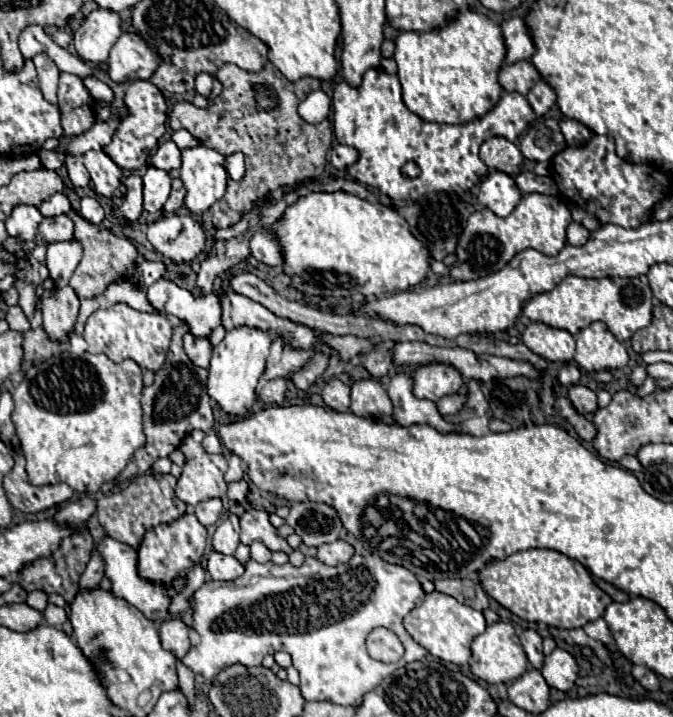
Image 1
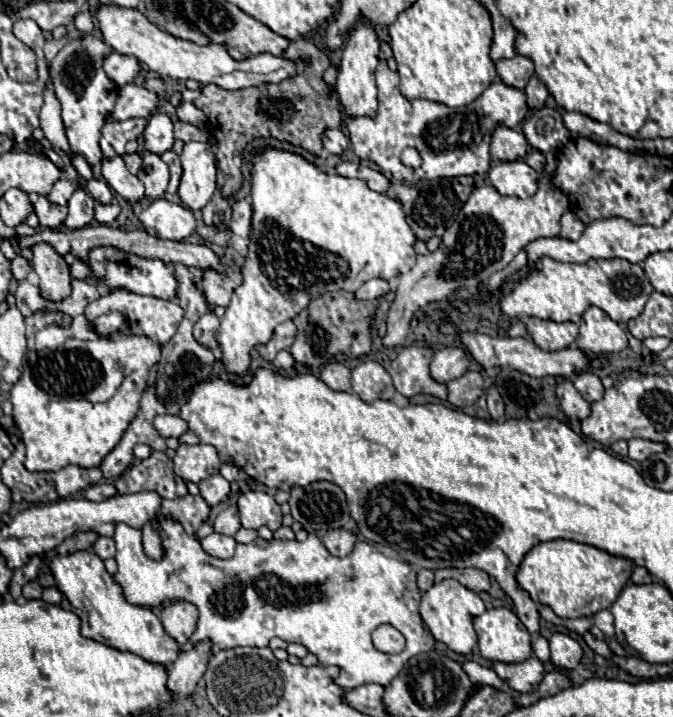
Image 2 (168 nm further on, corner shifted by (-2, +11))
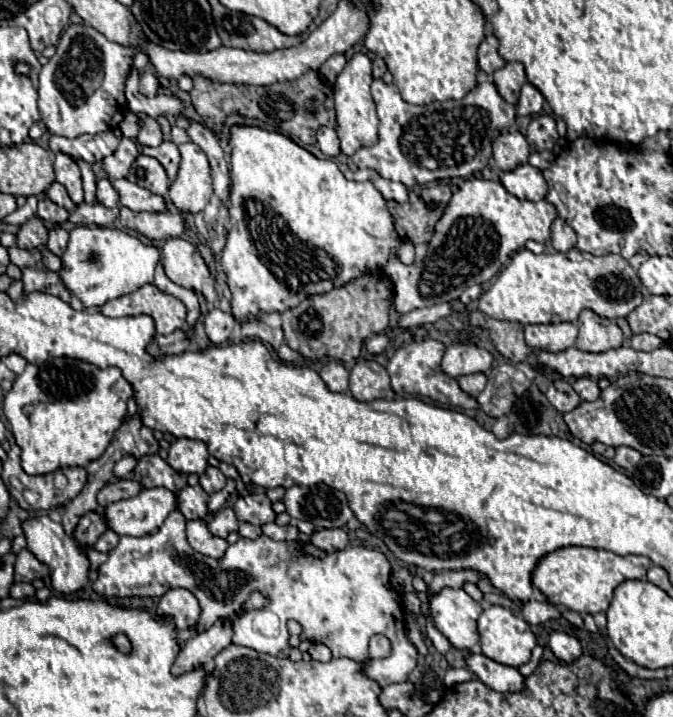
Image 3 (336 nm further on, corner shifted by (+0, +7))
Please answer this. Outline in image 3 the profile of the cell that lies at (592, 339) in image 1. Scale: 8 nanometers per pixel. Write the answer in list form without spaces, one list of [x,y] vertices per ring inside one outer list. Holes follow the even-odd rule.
[[[584,309],[578,317],[580,333],[576,339],[576,347],[580,351],[604,353],[608,349],[618,349],[624,343],[622,329],[612,319],[604,319],[596,315],[592,309]]]

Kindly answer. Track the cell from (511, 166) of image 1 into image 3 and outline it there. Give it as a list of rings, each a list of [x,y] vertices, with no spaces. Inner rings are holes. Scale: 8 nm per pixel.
[[[506,131],[494,141],[494,161],[502,171],[514,171],[518,165],[528,163],[530,145],[520,131]]]

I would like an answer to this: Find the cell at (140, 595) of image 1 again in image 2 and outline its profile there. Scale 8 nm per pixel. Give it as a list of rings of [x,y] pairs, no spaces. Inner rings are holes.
[[[170,519],[160,521],[160,535],[164,537],[164,549],[166,557],[162,561],[152,561],[142,551],[142,533],[140,529],[128,527],[126,523],[116,525],[114,541],[116,541],[116,563],[118,571],[114,579],[122,585],[126,599],[132,605],[144,605],[144,607],[162,607],[162,603],[178,599],[188,601],[196,605],[198,609],[198,627],[194,635],[188,639],[186,645],[180,647],[180,651],[194,649],[198,643],[208,641],[210,643],[210,655],[216,655],[220,649],[232,649],[236,645],[248,645],[248,647],[266,647],[272,637],[280,637],[284,641],[302,643],[310,653],[316,655],[320,667],[336,665],[340,669],[338,677],[334,679],[336,685],[342,689],[354,689],[368,683],[388,685],[402,665],[424,651],[434,649],[434,637],[426,629],[420,613],[420,589],[416,587],[416,573],[412,567],[404,561],[398,561],[396,557],[386,557],[382,551],[378,551],[374,545],[368,545],[364,541],[358,541],[354,545],[354,551],[348,557],[334,557],[326,551],[322,541],[310,533],[304,543],[298,541],[278,541],[266,543],[262,539],[256,539],[248,545],[236,545],[236,553],[232,559],[222,561],[210,557],[200,541],[196,537],[190,537],[184,533],[182,525]],[[390,623],[402,635],[406,637],[404,653],[388,655],[378,651],[370,635],[372,631],[382,625]]]

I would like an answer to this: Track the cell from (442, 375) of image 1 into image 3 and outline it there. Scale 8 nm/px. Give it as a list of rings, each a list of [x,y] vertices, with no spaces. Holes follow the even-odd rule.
[[[450,345],[442,359],[442,369],[450,377],[472,375],[492,367],[492,353],[476,345]]]

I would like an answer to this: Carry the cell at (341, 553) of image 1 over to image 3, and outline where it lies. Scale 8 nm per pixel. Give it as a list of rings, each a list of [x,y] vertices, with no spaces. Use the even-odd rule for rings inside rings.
[[[322,529],[312,533],[312,545],[324,551],[340,551],[348,543],[348,535],[342,529]]]

